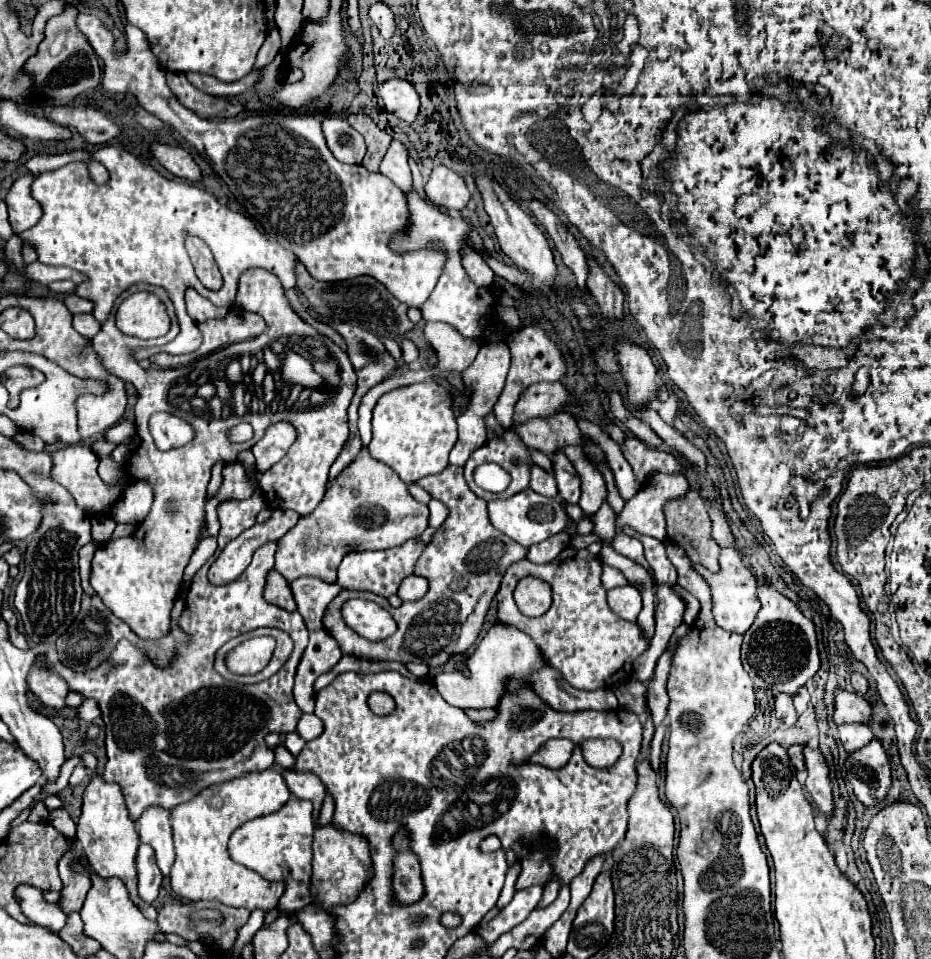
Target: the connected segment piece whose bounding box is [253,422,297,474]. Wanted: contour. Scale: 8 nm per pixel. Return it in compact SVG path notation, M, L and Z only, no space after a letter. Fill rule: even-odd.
M277 422L269 426L265 436L253 446L257 470L263 474L267 468L277 464L295 442L295 436L295 428L289 422Z

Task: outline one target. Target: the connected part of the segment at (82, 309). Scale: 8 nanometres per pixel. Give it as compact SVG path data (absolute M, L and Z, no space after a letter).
M75 294L71 296L65 296L65 306L73 312L73 314L91 314L93 312L93 302L87 300L87 298L79 298Z

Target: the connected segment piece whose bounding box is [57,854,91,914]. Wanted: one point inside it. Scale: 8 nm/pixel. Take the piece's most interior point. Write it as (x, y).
(74, 887)

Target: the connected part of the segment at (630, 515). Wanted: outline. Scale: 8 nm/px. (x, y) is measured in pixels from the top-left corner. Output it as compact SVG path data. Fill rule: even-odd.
M653 474L645 488L635 494L617 516L616 532L619 533L623 526L635 526L639 532L653 536L657 540L667 540L665 516L663 508L667 502L685 496L689 492L689 482L685 476L665 476Z

